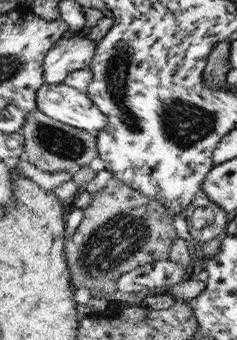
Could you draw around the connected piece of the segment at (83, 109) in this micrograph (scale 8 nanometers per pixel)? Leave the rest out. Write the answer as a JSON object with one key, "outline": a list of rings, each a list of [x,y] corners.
{"outline":[[[46,84],[38,91],[38,108],[55,120],[98,136],[110,123],[109,116],[78,88]]]}

